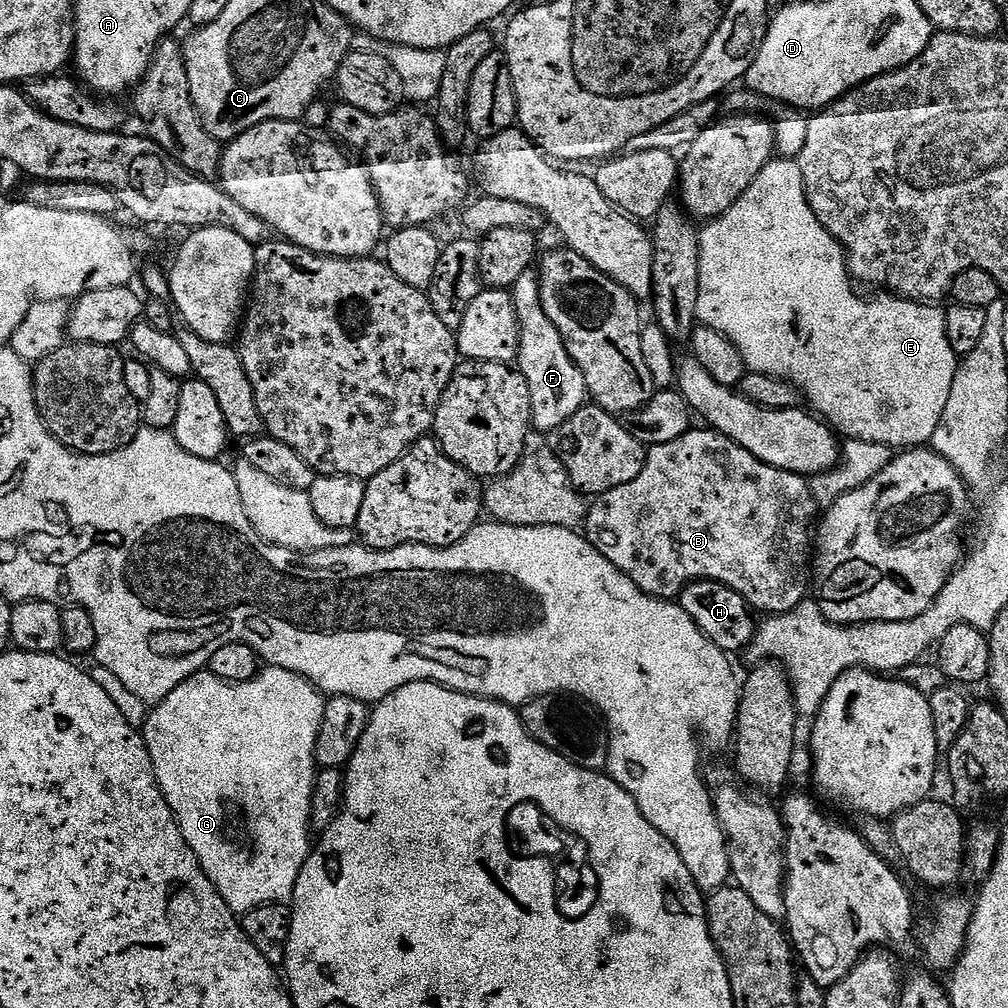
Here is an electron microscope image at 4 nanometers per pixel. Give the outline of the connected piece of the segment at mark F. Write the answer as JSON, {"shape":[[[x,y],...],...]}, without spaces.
{"shape":[[[529,270],[514,282],[510,289],[514,310],[518,310],[518,326],[520,341],[515,363],[518,371],[526,378],[526,386],[530,386],[530,410],[532,411],[532,428],[535,431],[555,433],[562,422],[566,422],[580,408],[585,407],[589,399],[588,387],[582,378],[582,370],[570,358],[558,334],[558,328],[550,318],[546,318],[546,310],[542,310],[540,282],[535,271]]]}

